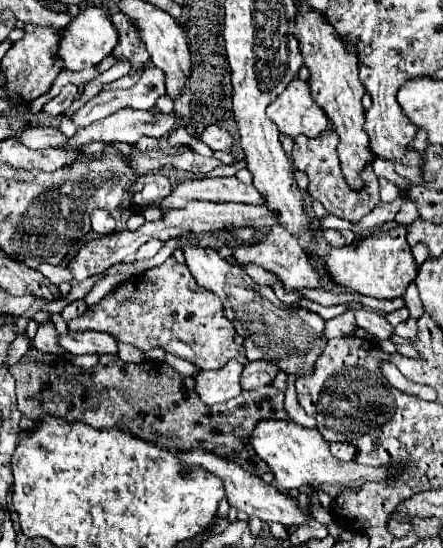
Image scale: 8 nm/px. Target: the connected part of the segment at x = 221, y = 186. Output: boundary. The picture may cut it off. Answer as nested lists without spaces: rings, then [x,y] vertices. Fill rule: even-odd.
[[[214,177],[214,179],[186,179],[182,181],[170,197],[166,197],[160,205],[162,211],[184,207],[188,201],[236,201],[236,203],[250,203],[250,205],[264,205],[266,197],[254,189],[254,185],[244,185],[236,177]]]

